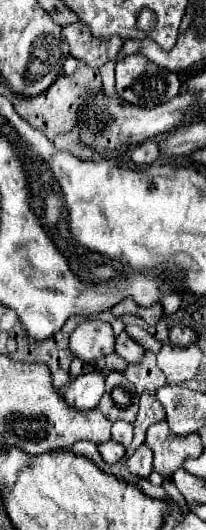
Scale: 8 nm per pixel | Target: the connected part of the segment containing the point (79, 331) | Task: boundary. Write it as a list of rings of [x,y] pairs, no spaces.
[[[88,319],[80,323],[70,335],[70,349],[82,361],[94,363],[114,351],[114,333],[110,323],[100,319]]]

